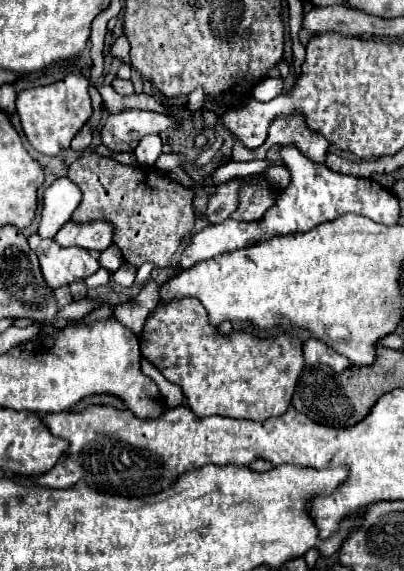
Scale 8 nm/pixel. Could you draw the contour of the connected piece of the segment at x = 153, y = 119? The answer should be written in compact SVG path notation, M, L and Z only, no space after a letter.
M121 110L117 114L107 112L105 124L101 126L101 140L109 150L113 150L117 154L119 152L133 152L143 136L159 134L161 130L167 130L167 128L177 128L177 124L169 116L159 114L159 112L145 112L145 110Z

